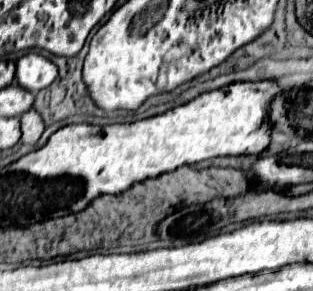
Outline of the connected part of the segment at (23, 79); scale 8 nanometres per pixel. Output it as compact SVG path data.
M26 54L16 62L16 80L28 92L48 88L58 76L58 68L40 54Z

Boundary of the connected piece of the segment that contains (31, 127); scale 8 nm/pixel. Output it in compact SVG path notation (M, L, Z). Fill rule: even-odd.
M30 110L28 114L20 116L20 130L22 130L22 138L20 142L24 144L36 144L44 132L44 122L40 118L40 114L36 110Z

